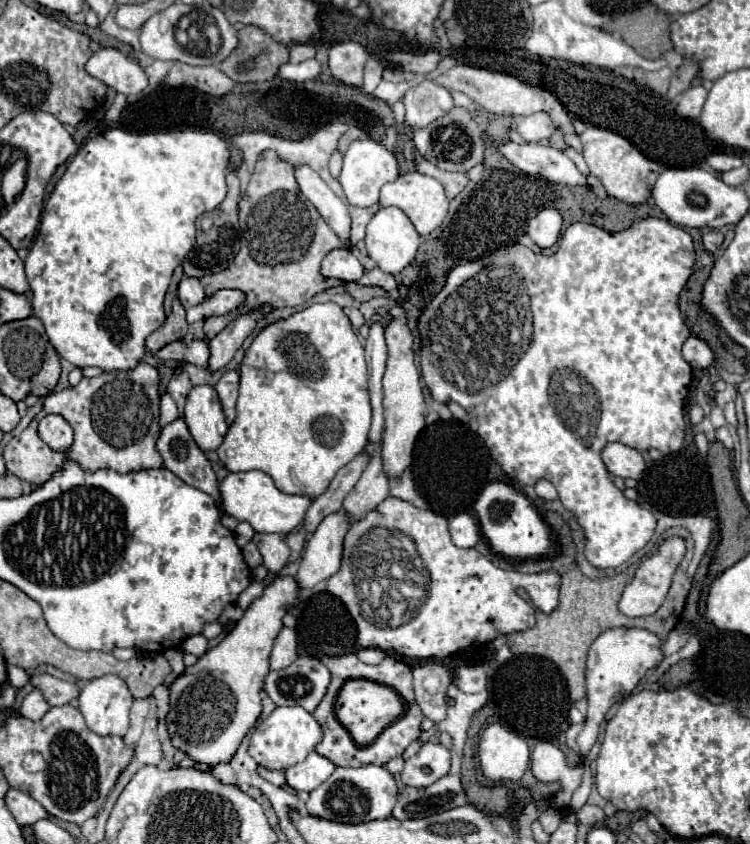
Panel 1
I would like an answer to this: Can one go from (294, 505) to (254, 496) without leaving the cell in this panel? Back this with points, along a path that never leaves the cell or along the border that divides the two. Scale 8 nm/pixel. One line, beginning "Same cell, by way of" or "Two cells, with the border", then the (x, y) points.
Same cell, by way of (274, 501)

